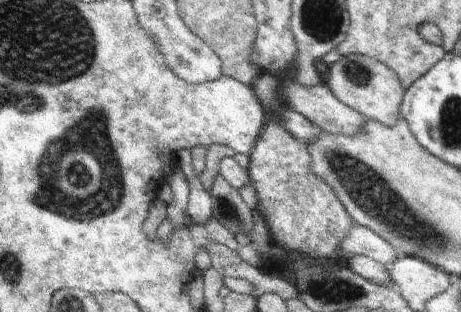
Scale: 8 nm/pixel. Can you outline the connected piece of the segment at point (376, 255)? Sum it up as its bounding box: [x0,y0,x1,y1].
[340,224,400,267]

